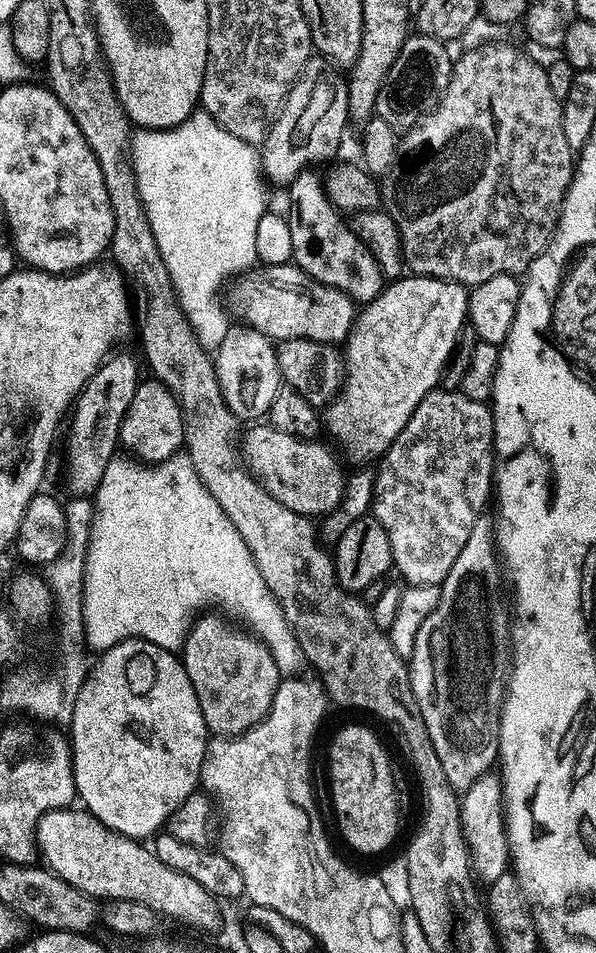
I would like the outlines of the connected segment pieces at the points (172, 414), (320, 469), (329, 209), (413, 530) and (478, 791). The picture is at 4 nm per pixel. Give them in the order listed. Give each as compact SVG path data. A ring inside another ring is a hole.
M159 379L137 383L134 398L120 423L119 443L130 448L135 457L146 462L171 460L181 451L184 442L184 415L180 413L180 403L172 392Z
M256 422L248 432L248 453L242 456L249 472L260 485L282 506L309 518L320 518L339 507L345 494L345 473L340 473L340 464L312 440L301 440L272 427L268 422Z
M312 170L299 172L294 182L287 185L288 200L292 205L286 209L290 238L294 241L292 260L308 276L336 289L353 301L367 302L374 299L386 280L380 264L372 257L367 246L356 237L351 227L344 225L345 217L328 200L323 179Z
M433 390L418 402L418 406L412 411L412 417L406 422L406 426L398 434L398 438L384 453L378 464L378 471L375 481L374 493L374 515L389 536L392 537L392 558L395 571L412 572L416 568L416 563L420 559L428 560L433 556L434 559L444 559L444 562L451 562L460 553L460 548L470 538L470 530L474 530L474 522L477 515L483 513L484 503L490 500L488 491L494 488L494 460L492 464L492 448L494 452L494 437L497 429L492 424L492 409L484 400L471 400L469 396L457 390L455 392L445 392L443 390Z
M484 773L469 786L461 795L462 802L458 812L469 857L475 867L478 866L476 876L486 886L500 878L510 864L506 820L503 815L503 787L501 779L493 774L495 773Z

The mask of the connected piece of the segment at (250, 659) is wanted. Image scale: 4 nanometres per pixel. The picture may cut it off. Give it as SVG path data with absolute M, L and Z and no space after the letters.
M196 622L184 639L182 649L184 669L194 686L194 694L198 694L198 702L202 706L202 714L209 733L220 738L238 736L259 724L272 709L272 699L282 679L274 653L265 644L260 643L255 635L244 632L235 632L228 624Z

